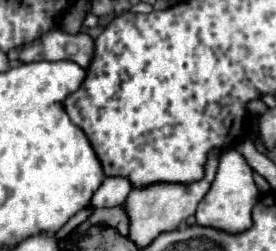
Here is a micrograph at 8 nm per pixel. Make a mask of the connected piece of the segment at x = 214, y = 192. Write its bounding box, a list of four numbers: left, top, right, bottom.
[195,148,259,234]

